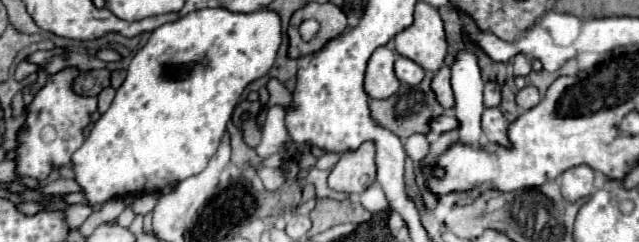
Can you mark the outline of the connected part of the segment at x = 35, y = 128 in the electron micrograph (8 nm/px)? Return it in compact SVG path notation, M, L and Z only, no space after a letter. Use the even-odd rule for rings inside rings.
M65 67L63 71L49 77L49 81L37 91L33 101L27 105L27 121L17 133L17 167L19 177L45 179L51 169L71 167L71 155L83 145L83 129L91 123L91 115L97 111L97 97L75 95L73 79L79 77L77 67ZM47 131L53 131L53 139L47 141Z

